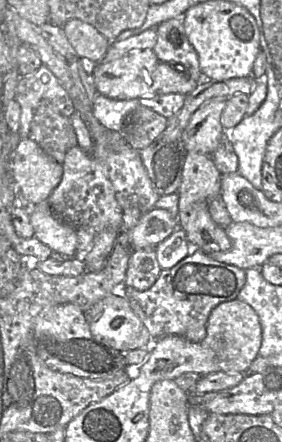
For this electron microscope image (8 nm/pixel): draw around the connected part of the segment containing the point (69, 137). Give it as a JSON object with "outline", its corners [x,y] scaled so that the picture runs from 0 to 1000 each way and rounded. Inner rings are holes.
{"outline":[[[188,238],[138,240],[106,283],[103,312],[216,373],[234,344],[277,328],[248,265],[195,253]]]}

